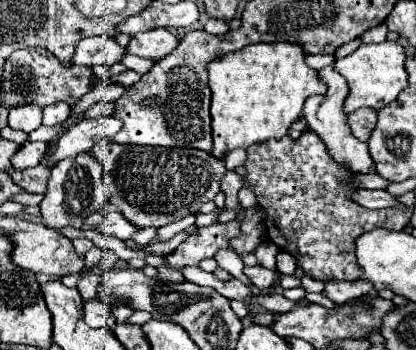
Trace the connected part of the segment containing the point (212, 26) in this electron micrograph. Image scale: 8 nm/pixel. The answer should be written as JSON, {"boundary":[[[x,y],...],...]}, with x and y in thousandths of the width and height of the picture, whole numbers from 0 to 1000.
{"boundary":[[[505,51],[493,69],[490,86],[505,97],[534,103],[550,89],[550,74],[534,57]]]}

